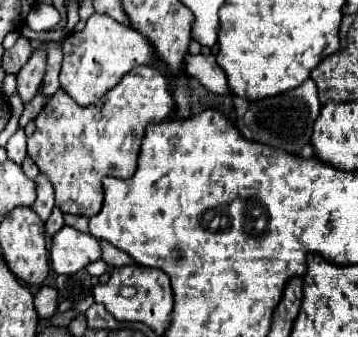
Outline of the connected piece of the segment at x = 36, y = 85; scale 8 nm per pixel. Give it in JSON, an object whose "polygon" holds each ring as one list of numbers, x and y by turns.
{"polygon":[[46,43,32,53,32,57,26,61,26,65,16,73,16,91,22,99,22,103,30,103,34,95,40,89,40,81,44,77,46,67]]}

